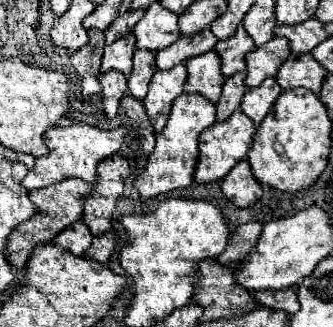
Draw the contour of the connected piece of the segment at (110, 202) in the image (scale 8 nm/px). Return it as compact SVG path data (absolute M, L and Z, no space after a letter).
M113 154L99 164L99 182L95 184L95 194L91 194L83 208L83 220L93 236L101 236L113 228L111 214L117 198L123 192L123 180L129 174L129 162L119 154Z

